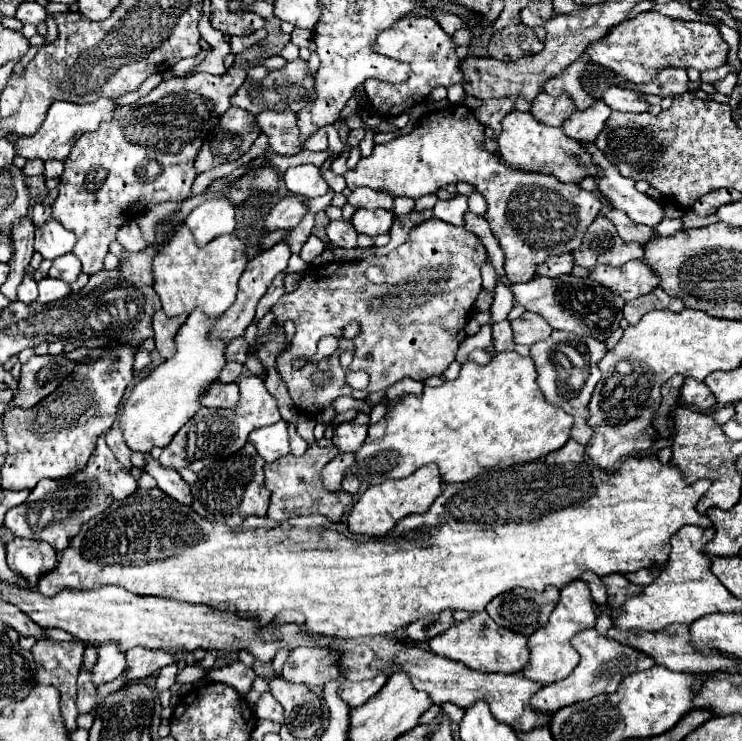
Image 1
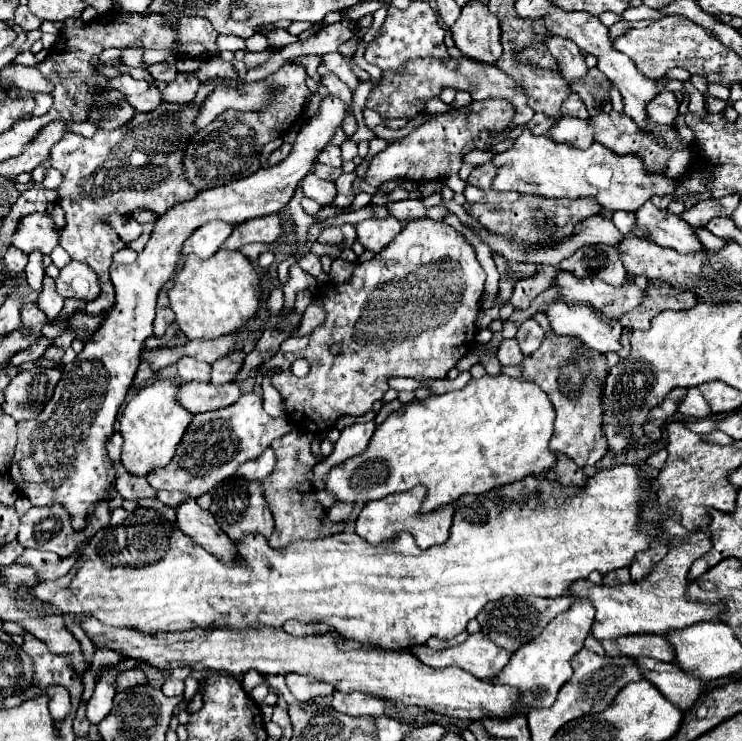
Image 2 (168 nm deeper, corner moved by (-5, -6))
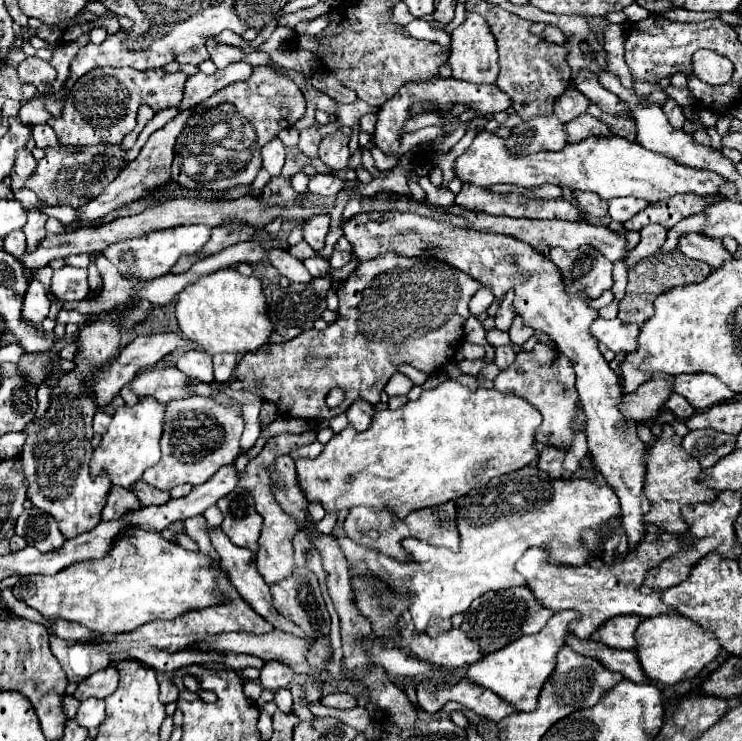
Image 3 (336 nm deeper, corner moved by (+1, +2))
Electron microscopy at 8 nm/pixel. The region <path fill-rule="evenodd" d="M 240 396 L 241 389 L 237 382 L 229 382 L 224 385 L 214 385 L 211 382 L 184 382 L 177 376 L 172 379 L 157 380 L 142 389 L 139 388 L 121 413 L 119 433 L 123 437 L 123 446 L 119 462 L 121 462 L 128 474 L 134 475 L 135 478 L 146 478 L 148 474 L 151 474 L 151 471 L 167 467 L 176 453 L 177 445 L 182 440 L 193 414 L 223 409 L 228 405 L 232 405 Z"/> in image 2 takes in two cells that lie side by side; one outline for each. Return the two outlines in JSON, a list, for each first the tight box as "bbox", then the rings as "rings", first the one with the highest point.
[{"bbox":[119,376,193,478],"rings":[[[176,376],[172,379],[157,380],[142,389],[139,388],[122,411],[119,433],[123,437],[123,446],[119,462],[129,475],[146,478],[151,471],[167,467],[172,461],[177,445],[193,416],[193,413],[189,413],[176,402],[177,388],[182,383],[184,381]]]},{"bbox":[176,382,241,414],"rings":[[[184,382],[179,385],[176,402],[186,411],[193,414],[215,411],[232,405],[241,396],[237,382],[214,385],[211,382]]]}]

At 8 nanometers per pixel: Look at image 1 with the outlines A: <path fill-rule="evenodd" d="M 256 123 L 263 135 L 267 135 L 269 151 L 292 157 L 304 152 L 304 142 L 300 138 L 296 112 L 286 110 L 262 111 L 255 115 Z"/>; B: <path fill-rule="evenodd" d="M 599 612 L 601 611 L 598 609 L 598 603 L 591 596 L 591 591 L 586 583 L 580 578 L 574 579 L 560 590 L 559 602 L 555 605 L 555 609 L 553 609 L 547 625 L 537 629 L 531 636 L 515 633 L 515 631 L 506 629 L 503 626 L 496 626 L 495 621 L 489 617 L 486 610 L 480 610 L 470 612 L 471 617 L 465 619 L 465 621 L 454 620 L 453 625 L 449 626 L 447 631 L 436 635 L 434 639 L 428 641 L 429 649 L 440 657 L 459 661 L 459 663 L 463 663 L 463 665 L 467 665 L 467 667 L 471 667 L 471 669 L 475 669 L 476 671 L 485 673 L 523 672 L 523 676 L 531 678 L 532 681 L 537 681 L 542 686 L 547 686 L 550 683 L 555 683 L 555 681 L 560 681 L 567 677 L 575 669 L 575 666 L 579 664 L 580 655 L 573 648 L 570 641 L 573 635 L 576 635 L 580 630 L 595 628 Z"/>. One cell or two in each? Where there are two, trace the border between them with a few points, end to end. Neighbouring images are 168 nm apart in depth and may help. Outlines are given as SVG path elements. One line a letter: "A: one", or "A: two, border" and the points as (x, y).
A: one
B: two, border (528, 636), (529, 663), (521, 671)

